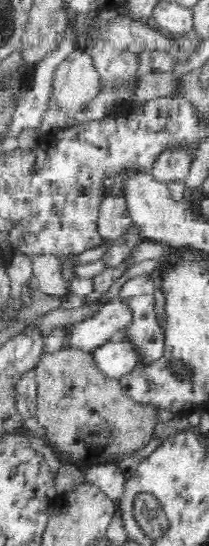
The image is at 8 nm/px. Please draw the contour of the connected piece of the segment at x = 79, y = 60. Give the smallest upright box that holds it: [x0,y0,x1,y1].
[53,49,101,113]

